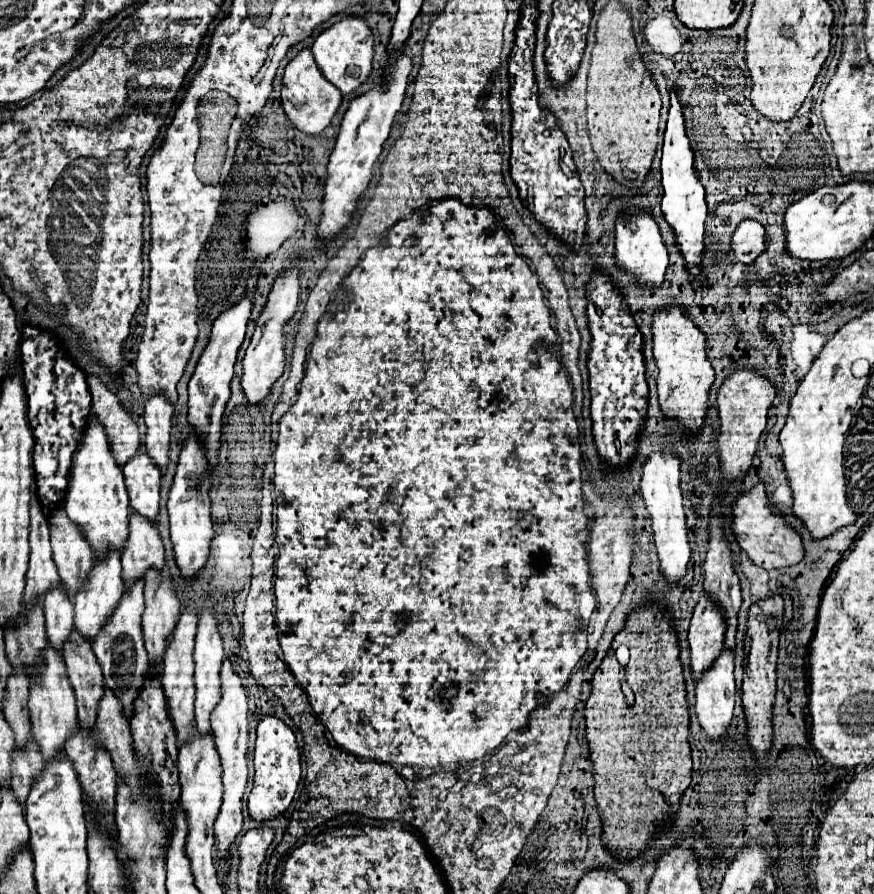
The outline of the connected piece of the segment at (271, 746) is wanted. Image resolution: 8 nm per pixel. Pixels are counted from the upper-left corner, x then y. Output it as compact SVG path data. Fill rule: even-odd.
M266 714L259 721L256 734L254 786L248 798L248 812L250 812L250 818L264 824L280 816L290 806L300 780L300 752L298 752L292 730L276 714Z

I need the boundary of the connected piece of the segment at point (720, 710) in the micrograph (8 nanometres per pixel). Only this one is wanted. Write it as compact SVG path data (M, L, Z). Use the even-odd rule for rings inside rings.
M724 648L720 652L720 656L716 658L716 664L712 664L706 672L702 672L700 680L696 682L696 714L698 714L698 722L706 730L708 738L718 740L730 726L732 710L734 710L734 696L736 696L734 652L730 648Z

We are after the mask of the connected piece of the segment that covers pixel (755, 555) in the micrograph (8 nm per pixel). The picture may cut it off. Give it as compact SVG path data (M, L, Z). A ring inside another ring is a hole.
M758 484L750 492L742 494L732 506L732 514L734 514L734 524L732 524L734 536L740 548L750 556L750 560L756 566L766 570L786 568L798 564L804 558L804 546L798 530L788 526L782 514L774 512L774 506L770 504L768 494L764 492L764 484Z

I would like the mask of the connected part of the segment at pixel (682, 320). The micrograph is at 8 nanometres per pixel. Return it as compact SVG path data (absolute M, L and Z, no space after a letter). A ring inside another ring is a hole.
M680 304L658 308L652 314L654 360L658 366L658 398L662 412L680 418L688 432L698 432L708 408L708 390L714 382L714 370L706 354L706 336L694 324L688 310Z

